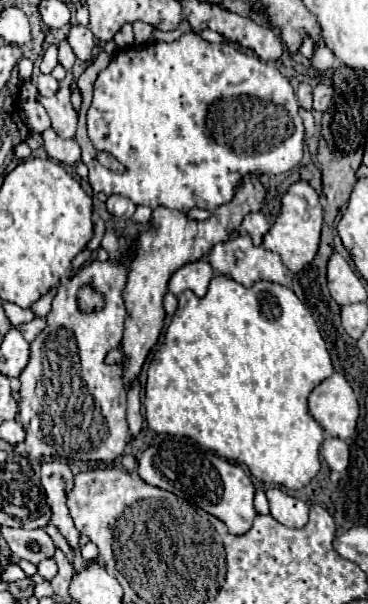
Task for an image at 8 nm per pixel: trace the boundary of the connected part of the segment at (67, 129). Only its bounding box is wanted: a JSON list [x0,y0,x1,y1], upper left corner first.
[29,87,78,139]

